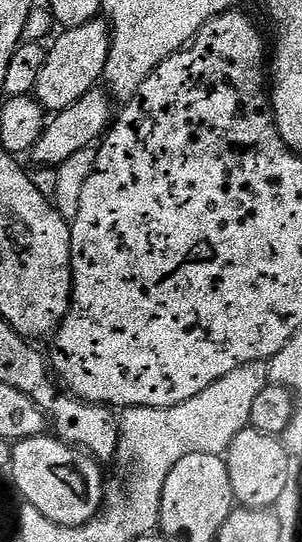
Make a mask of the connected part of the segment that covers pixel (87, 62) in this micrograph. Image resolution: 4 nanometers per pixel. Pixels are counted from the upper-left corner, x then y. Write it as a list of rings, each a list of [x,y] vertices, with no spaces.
[[[104,17],[92,18],[79,28],[61,30],[48,47],[43,72],[39,72],[35,97],[47,112],[60,112],[71,108],[87,92],[91,92],[104,79],[109,59],[109,35],[111,27]]]

